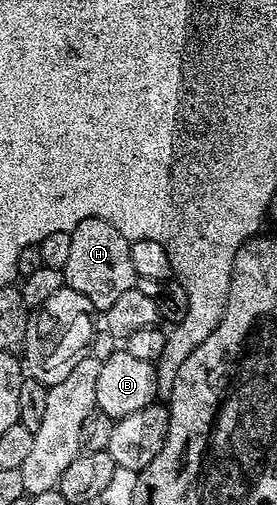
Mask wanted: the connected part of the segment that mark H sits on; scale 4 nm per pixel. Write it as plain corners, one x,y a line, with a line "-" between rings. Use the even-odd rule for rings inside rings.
81,218
70,233
70,253
63,269
65,287
82,292
82,296
90,300
93,311
106,311
118,296
122,296
122,292
137,285
134,260
130,260
132,243
128,241
127,234
118,232
118,228
105,218

